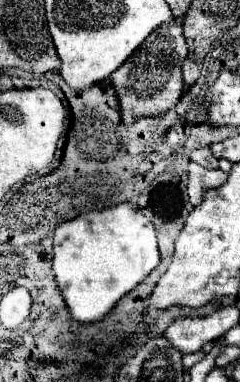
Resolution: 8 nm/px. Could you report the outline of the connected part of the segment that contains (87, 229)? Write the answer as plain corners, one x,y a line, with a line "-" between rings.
120,203
116,207
108,207
102,211
90,211
86,215
80,215
72,221
66,221
56,227
54,233
54,275
58,289
66,301
66,307
74,321
80,325
90,325
100,319
104,319
116,303
128,295
132,289
136,289
150,271
160,263
158,245
156,245
156,233
152,223
132,205

